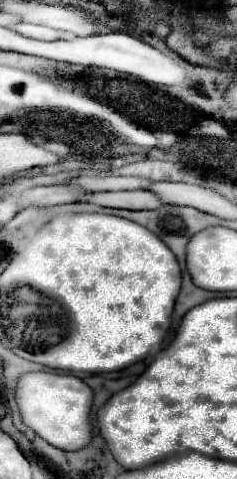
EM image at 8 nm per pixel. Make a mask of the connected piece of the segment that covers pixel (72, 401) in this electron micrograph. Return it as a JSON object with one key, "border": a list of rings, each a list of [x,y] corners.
{"border":[[[48,371],[24,373],[18,379],[16,399],[22,413],[22,421],[50,445],[62,451],[80,451],[82,447],[88,447],[92,443],[90,411],[94,393],[82,379]]]}

